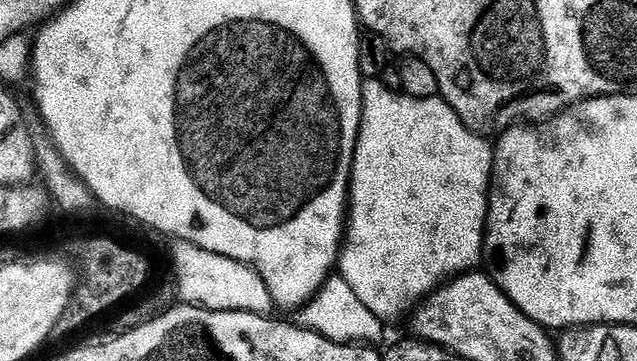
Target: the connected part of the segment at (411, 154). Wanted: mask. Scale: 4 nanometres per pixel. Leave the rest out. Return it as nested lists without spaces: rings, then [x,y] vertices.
[[[383,78],[366,79],[360,84],[360,132],[356,138],[356,152],[352,158],[352,182],[348,188],[346,234],[338,256],[338,275],[350,285],[355,296],[381,321],[400,319],[408,310],[424,302],[433,291],[447,284],[453,277],[471,272],[485,254],[484,236],[488,226],[488,196],[494,182],[494,147],[483,134],[474,132],[461,121],[443,99],[415,99],[385,87]]]

